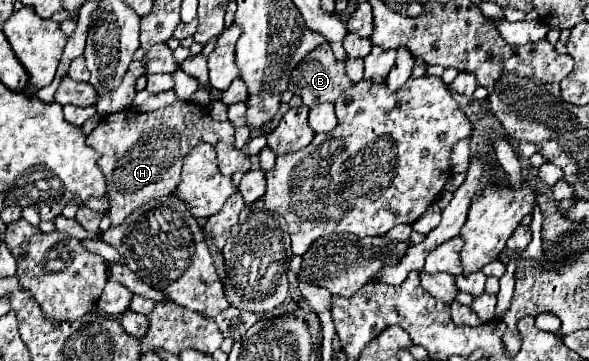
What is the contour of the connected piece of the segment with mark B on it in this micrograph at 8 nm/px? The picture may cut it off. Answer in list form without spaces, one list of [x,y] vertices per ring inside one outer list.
[[[323,43],[291,75],[289,89],[313,109],[319,103],[335,103],[355,83],[345,75],[345,63],[337,61],[329,43]]]

